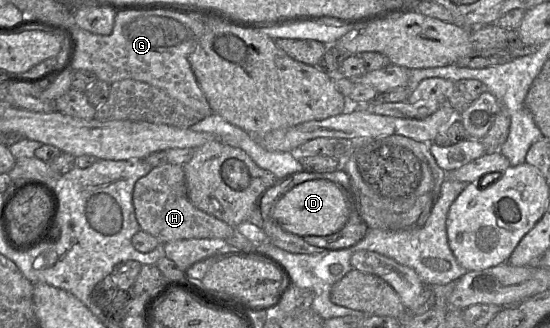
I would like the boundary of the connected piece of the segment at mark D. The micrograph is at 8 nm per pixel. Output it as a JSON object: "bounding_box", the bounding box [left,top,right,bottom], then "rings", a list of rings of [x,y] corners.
{"bounding_box":[273,178,350,236],"rings":[[[319,178],[302,182],[283,194],[273,206],[273,219],[285,231],[306,236],[327,236],[341,230],[350,216],[349,201],[333,181]]]}

